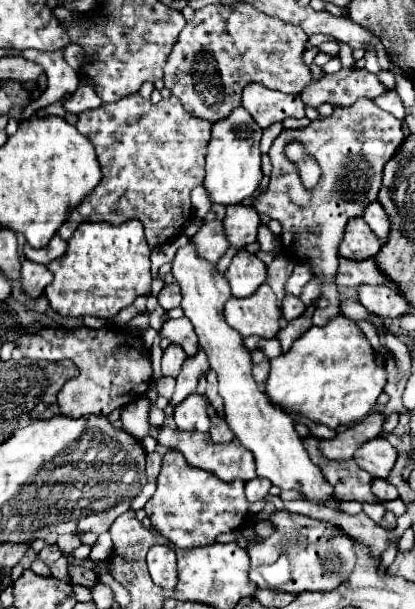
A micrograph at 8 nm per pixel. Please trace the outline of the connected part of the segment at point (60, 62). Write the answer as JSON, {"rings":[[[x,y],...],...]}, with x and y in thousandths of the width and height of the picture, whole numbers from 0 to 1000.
{"rings":[[[157,77],[152,80],[137,80],[137,84],[89,84],[89,80],[65,80],[55,87],[60,97],[70,100],[89,100],[108,117],[113,117],[113,149],[94,156],[89,166],[70,169],[60,176],[60,192],[55,195],[70,195],[84,182],[133,169],[133,166],[147,166],[152,156],[161,153],[176,153],[190,140],[190,123],[186,117],[176,117],[161,103],[157,103]]]}

